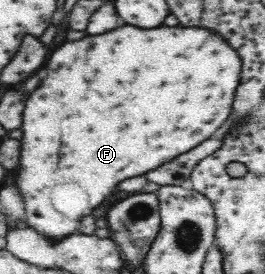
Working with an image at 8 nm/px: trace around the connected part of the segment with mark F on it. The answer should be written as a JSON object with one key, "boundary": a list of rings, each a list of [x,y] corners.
{"boundary":[[[119,26],[113,32],[107,34],[97,34],[97,36],[85,36],[81,40],[63,44],[57,48],[47,64],[47,78],[43,80],[43,86],[29,98],[25,112],[23,112],[23,166],[17,176],[17,186],[23,190],[22,194],[27,203],[26,222],[35,229],[41,236],[44,236],[49,242],[61,242],[63,238],[69,238],[73,234],[79,233],[79,224],[84,216],[89,216],[94,208],[113,194],[115,184],[121,180],[145,174],[171,158],[185,154],[211,138],[217,128],[221,130],[226,126],[231,115],[231,106],[235,102],[235,92],[241,82],[241,57],[240,55],[224,41],[221,34],[215,30],[197,26],[157,26],[157,28],[137,28],[137,26]]]}

